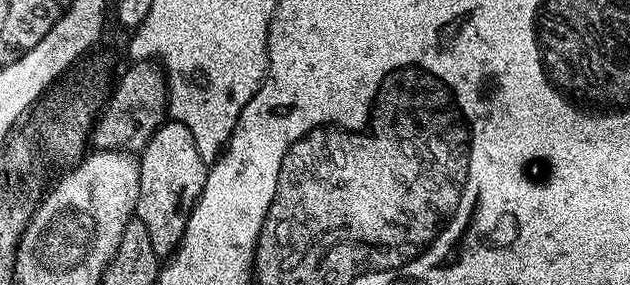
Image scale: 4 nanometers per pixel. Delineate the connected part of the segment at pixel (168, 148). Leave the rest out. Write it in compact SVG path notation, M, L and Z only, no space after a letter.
M165 121L151 134L149 141L141 149L137 162L139 192L134 218L145 225L155 252L161 257L167 257L179 246L185 233L191 210L205 189L209 165L203 160L201 153L197 153L193 133L189 133L185 125L174 121Z

